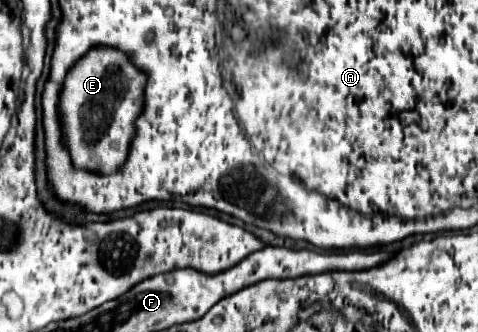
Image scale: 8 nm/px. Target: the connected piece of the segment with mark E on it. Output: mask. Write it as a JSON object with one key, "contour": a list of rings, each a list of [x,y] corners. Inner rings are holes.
{"contour":[[[92,49],[68,73],[60,97],[64,121],[64,139],[76,167],[100,169],[112,173],[124,161],[132,121],[140,115],[140,93],[144,91],[144,73],[136,73],[116,49]]]}

